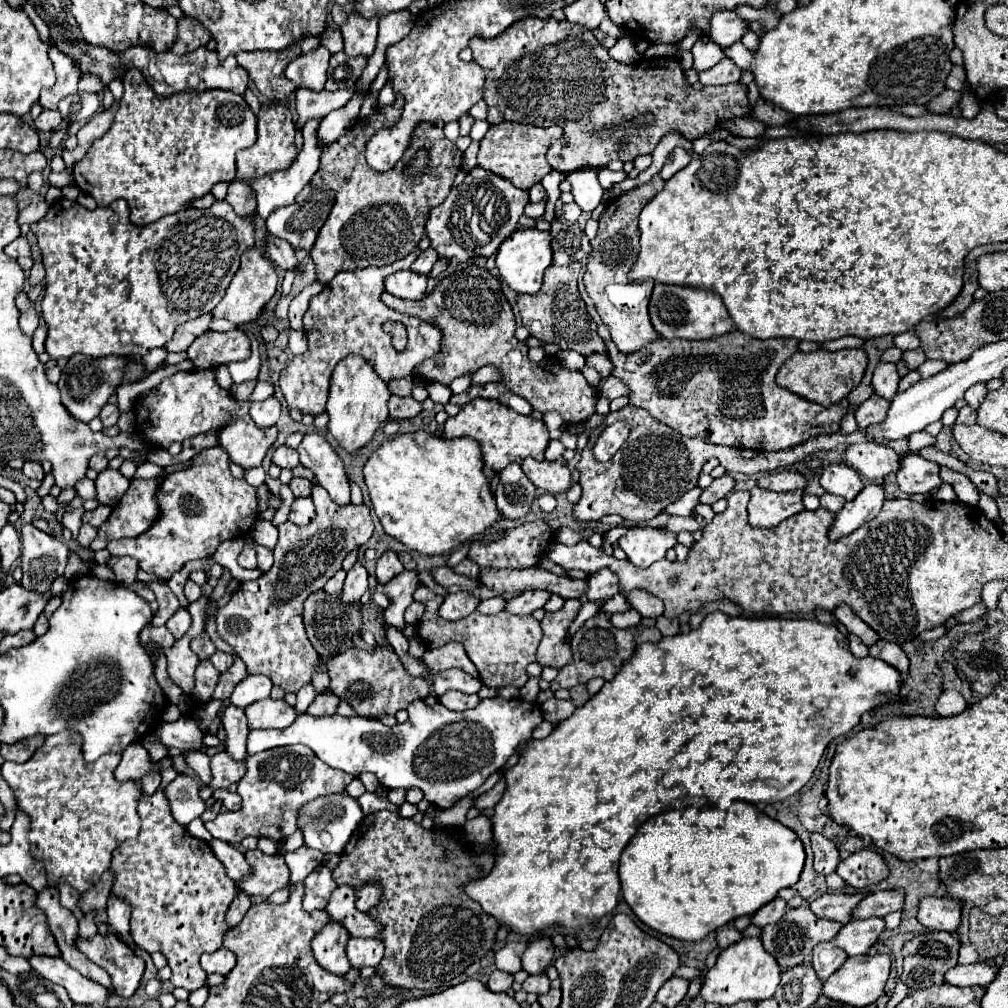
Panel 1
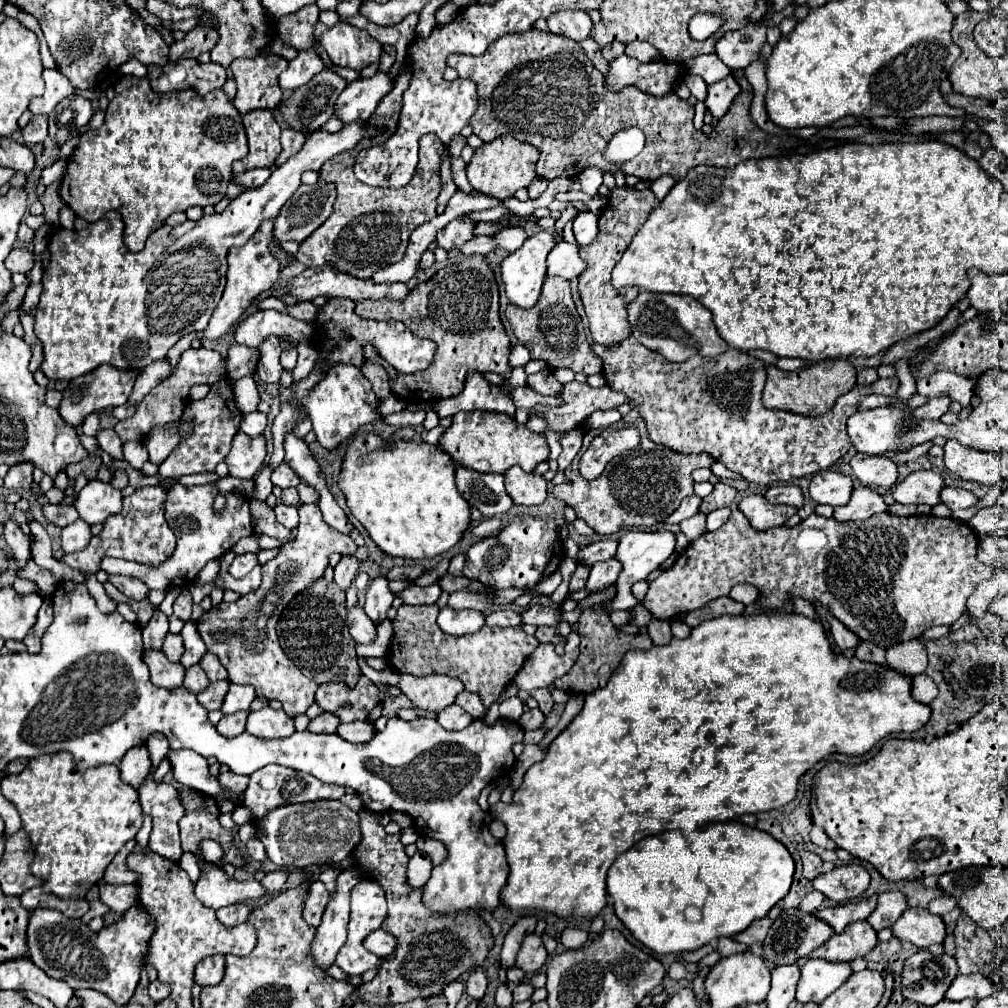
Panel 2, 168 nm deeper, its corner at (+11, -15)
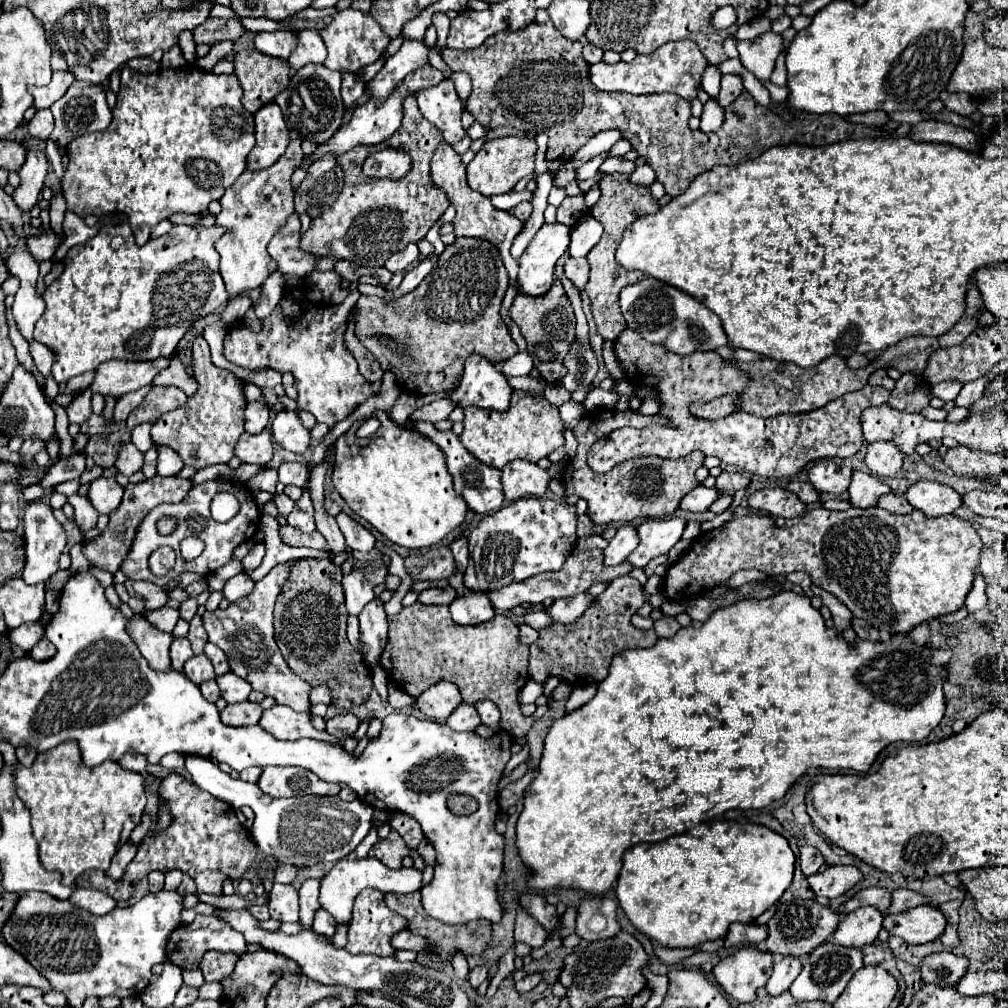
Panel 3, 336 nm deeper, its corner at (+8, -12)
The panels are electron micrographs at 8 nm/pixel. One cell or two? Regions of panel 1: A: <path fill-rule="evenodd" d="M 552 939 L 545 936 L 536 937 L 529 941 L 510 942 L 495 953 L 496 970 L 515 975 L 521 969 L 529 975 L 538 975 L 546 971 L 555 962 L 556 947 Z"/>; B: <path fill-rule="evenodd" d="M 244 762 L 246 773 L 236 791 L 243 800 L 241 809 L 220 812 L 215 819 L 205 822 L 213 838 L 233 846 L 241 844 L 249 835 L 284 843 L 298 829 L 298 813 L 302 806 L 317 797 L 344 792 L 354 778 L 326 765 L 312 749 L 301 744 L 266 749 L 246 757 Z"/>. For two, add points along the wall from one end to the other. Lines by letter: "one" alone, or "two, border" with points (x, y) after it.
A: two, border (528, 941), (520, 956), (522, 968)
B: one

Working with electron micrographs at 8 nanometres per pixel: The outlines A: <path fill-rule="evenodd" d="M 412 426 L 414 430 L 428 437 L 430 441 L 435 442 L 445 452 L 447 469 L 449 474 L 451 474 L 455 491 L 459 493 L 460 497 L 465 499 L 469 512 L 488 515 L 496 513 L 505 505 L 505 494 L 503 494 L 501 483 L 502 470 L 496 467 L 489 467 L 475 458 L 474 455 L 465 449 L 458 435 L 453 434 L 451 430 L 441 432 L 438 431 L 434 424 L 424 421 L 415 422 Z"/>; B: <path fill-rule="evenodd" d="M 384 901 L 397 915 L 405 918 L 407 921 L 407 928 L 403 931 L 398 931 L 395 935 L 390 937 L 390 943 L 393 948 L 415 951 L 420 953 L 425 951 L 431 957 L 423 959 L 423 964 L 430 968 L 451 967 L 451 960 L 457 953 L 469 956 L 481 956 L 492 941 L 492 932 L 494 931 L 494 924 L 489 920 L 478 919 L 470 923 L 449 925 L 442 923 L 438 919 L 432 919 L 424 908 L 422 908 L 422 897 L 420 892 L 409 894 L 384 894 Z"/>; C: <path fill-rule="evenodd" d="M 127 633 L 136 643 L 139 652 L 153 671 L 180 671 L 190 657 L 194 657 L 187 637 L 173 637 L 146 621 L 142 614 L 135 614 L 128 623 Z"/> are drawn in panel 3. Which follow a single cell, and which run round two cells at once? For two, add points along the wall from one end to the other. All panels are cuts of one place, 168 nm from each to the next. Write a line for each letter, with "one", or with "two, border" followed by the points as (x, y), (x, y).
A: one
B: two, border (406, 930), (420, 935), (425, 940), (423, 950)
C: two, border (174, 638), (169, 645), (172, 669)

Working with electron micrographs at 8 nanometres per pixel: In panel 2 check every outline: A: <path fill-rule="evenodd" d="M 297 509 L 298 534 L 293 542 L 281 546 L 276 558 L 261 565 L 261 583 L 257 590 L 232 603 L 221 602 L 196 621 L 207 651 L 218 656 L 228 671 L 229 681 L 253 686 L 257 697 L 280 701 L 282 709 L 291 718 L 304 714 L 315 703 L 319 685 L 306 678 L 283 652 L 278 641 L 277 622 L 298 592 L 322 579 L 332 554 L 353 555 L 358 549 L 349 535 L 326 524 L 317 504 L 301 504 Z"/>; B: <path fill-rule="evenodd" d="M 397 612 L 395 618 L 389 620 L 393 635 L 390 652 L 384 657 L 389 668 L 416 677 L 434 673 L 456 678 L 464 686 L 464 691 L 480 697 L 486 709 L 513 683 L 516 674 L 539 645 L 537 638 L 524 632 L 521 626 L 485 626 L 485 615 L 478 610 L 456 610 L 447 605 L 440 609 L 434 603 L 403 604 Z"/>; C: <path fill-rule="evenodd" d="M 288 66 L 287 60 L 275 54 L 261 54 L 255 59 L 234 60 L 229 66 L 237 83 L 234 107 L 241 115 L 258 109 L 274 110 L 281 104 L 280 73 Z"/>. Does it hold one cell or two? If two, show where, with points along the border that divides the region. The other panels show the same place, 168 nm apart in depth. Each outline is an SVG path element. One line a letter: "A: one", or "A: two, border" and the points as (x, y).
A: one
B: two, border (441, 609), (436, 616), (436, 622), (446, 633), (452, 635), (472, 633), (484, 626)
C: one

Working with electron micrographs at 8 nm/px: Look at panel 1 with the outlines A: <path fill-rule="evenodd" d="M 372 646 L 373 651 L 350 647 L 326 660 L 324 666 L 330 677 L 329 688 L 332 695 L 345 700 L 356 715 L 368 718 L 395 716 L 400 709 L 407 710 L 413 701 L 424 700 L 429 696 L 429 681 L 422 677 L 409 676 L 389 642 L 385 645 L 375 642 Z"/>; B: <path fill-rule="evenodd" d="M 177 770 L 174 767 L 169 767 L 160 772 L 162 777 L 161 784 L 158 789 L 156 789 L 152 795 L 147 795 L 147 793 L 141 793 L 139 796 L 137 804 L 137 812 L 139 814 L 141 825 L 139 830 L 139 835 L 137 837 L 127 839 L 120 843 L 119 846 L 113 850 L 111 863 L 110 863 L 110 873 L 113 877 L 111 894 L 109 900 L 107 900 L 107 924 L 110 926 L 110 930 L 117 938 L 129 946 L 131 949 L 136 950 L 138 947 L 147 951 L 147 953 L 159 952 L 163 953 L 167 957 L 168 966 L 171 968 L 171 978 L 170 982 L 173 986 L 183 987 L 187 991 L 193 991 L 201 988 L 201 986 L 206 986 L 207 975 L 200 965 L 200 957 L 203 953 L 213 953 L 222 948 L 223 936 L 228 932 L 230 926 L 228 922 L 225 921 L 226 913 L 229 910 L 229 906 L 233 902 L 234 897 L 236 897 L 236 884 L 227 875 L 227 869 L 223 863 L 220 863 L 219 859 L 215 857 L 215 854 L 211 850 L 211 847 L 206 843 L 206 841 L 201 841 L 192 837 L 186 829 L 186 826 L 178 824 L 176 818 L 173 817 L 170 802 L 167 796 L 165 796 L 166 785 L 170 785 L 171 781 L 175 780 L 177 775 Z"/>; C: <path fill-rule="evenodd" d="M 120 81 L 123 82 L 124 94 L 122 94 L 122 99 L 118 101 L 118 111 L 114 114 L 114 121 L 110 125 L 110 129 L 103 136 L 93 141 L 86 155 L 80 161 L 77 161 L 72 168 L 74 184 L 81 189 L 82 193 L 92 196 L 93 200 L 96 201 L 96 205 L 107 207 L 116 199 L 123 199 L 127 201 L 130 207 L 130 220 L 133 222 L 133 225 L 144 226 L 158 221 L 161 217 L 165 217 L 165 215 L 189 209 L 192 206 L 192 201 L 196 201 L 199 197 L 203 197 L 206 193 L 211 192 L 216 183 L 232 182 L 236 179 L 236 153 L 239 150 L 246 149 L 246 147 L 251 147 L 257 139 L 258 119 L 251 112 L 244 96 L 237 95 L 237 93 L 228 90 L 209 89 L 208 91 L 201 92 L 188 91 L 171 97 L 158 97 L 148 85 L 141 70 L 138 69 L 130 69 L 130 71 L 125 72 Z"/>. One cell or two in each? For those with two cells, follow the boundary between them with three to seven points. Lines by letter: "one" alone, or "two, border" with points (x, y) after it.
A: one
B: two, border (111, 894), (123, 900), (130, 907), (129, 931), (131, 939), (138, 946)
C: one

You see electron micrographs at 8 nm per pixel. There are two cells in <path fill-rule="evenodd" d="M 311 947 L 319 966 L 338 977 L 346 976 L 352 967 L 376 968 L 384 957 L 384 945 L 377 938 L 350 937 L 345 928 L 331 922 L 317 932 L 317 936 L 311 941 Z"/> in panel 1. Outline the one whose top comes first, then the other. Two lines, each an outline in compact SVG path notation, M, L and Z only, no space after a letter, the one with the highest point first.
M327 923L311 941L315 961L319 962L322 969L329 970L338 977L346 976L352 968L346 954L349 939L349 933L341 925Z
M350 937L346 954L351 967L376 968L384 957L384 945L377 938Z

